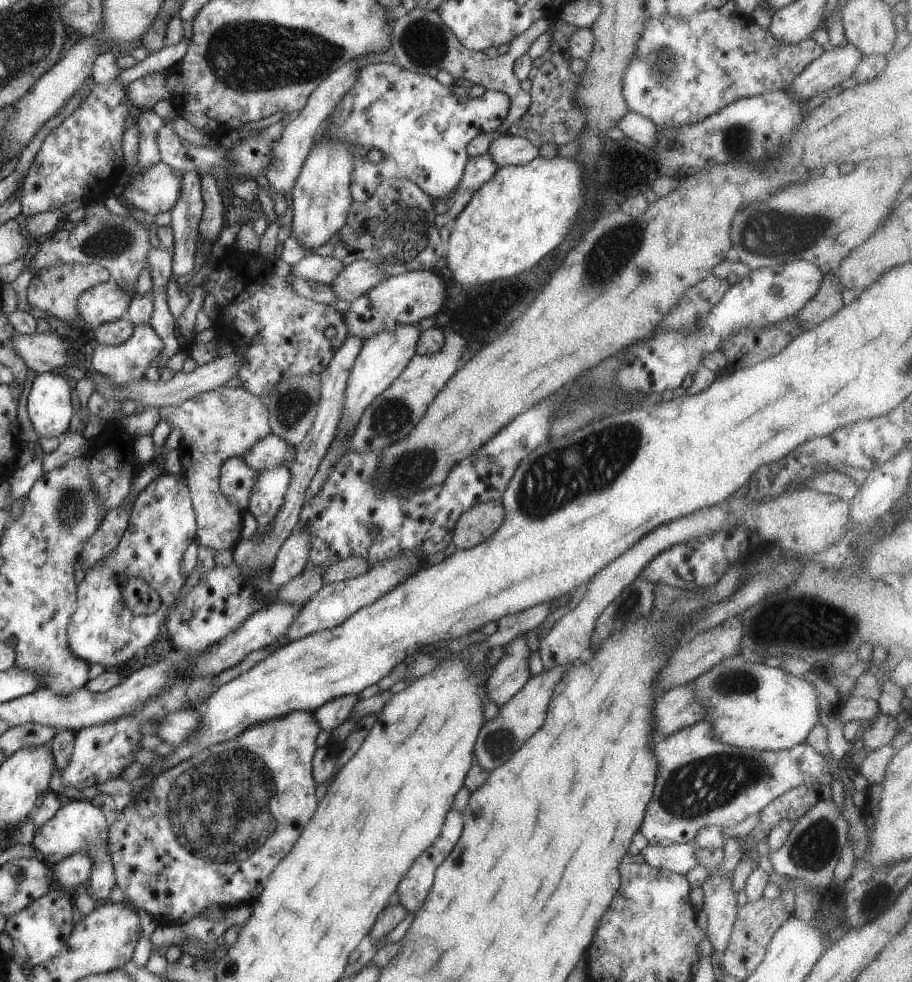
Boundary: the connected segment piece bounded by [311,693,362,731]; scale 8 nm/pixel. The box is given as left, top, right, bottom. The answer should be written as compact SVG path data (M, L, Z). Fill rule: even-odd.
M356 693L329 700L316 710L313 710L311 716L317 722L319 730L331 731L347 719L353 704L361 699Z

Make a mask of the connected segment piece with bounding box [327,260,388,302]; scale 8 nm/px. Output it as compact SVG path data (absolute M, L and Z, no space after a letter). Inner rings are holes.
M359 260L344 266L337 278L327 286L333 290L337 300L351 302L387 278L375 264Z

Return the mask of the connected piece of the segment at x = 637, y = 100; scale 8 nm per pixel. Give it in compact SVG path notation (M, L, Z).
M729 8L702 11L686 18L649 17L643 26L643 30L641 30L639 40L637 40L635 44L635 56L633 56L633 59L629 62L629 66L627 66L627 70L625 70L625 74L623 74L621 91L623 98L625 98L625 104L627 104L628 111L641 114L644 118L649 118L654 126L685 126L687 124L693 124L693 122L699 122L699 120L703 120L703 118L717 113L721 108L741 98L753 97L759 94L769 94L777 90L785 91L791 85L791 82L793 82L793 80L815 60L815 58L819 58L824 51L825 50L818 43L815 43L811 37L805 38L796 44L782 44L767 30L758 26L752 19L739 15Z

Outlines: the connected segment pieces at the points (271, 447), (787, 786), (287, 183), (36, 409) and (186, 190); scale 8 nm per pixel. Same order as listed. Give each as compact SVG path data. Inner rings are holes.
M270 433L255 442L242 460L255 471L261 468L273 468L273 466L285 466L288 470L293 460L293 450L294 447L285 440Z
M702 719L651 748L657 760L655 792L639 826L648 845L665 847L691 842L694 830L738 825L747 816L760 813L785 792L813 783L829 785L833 781L827 760L809 744L800 743L776 752L761 751L728 746L715 740L711 732L711 722Z
M356 58L347 60L343 66L339 66L336 70L319 82L319 85L309 94L305 105L298 112L297 116L293 116L293 121L290 121L287 126L283 127L279 142L275 142L275 146L271 148L271 164L264 173L269 183L269 190L273 194L287 194L291 192L291 186L295 183L295 178L303 166L303 160L309 154L309 148L313 144L315 138L320 132L321 124L329 118L329 114L333 108L339 104L339 100L343 98L343 94L347 93L353 86L353 82L357 79L359 67L356 65Z
M57 374L35 375L25 406L38 438L59 438L68 430L73 415L71 390Z
M185 170L181 178L181 194L170 210L173 248L172 274L179 277L191 272L197 243L197 226L202 216L203 200L199 188L199 175Z

